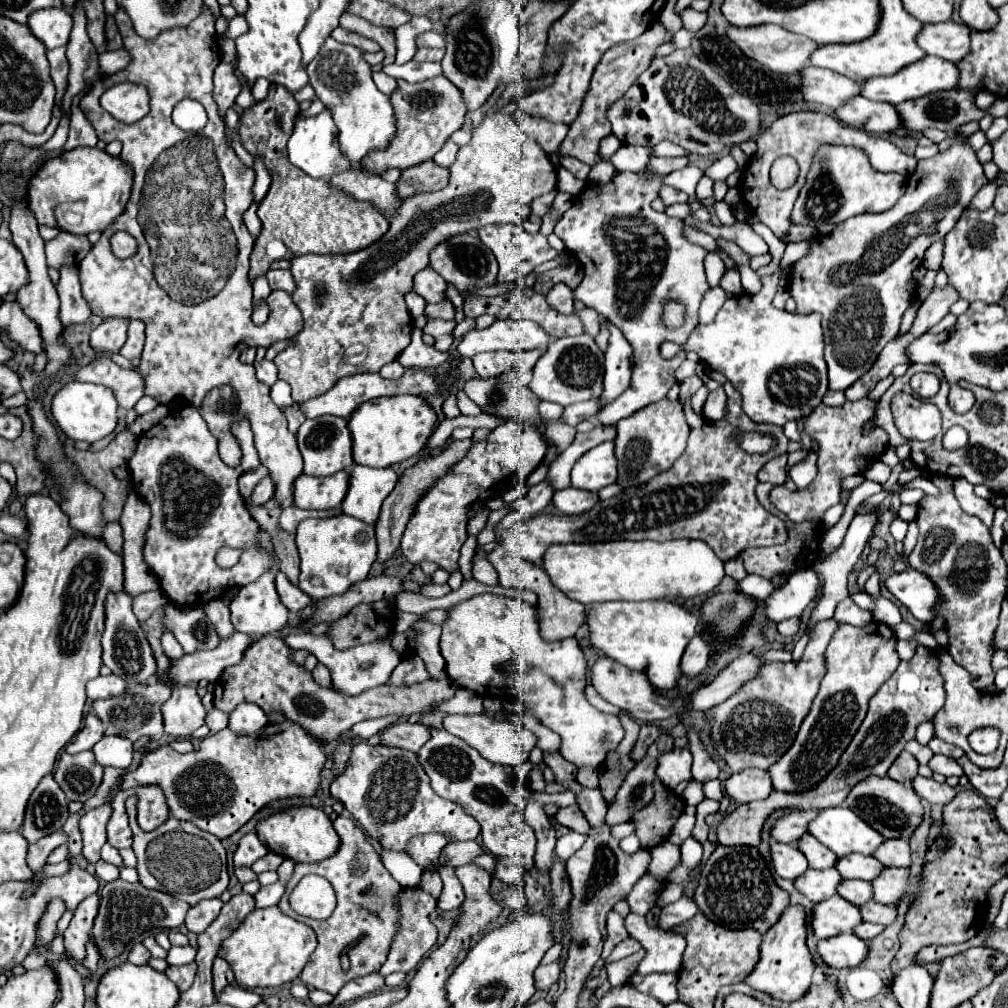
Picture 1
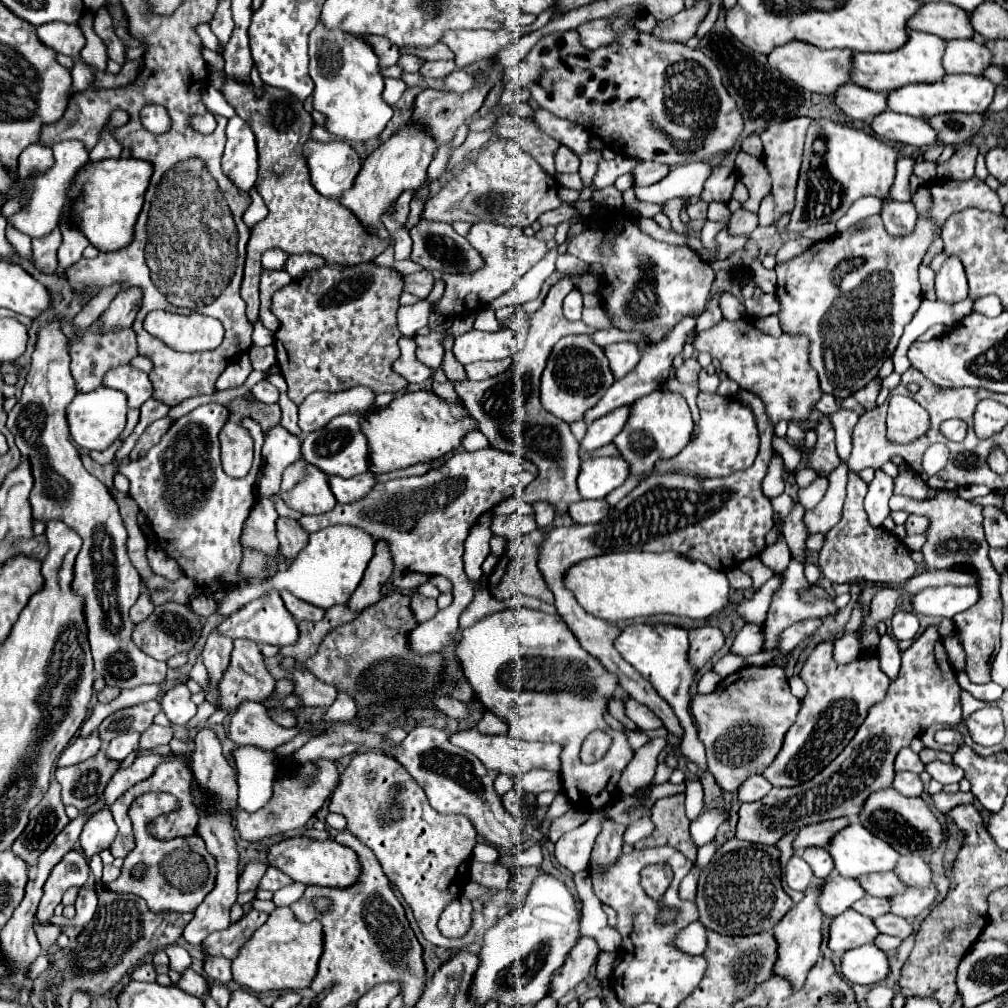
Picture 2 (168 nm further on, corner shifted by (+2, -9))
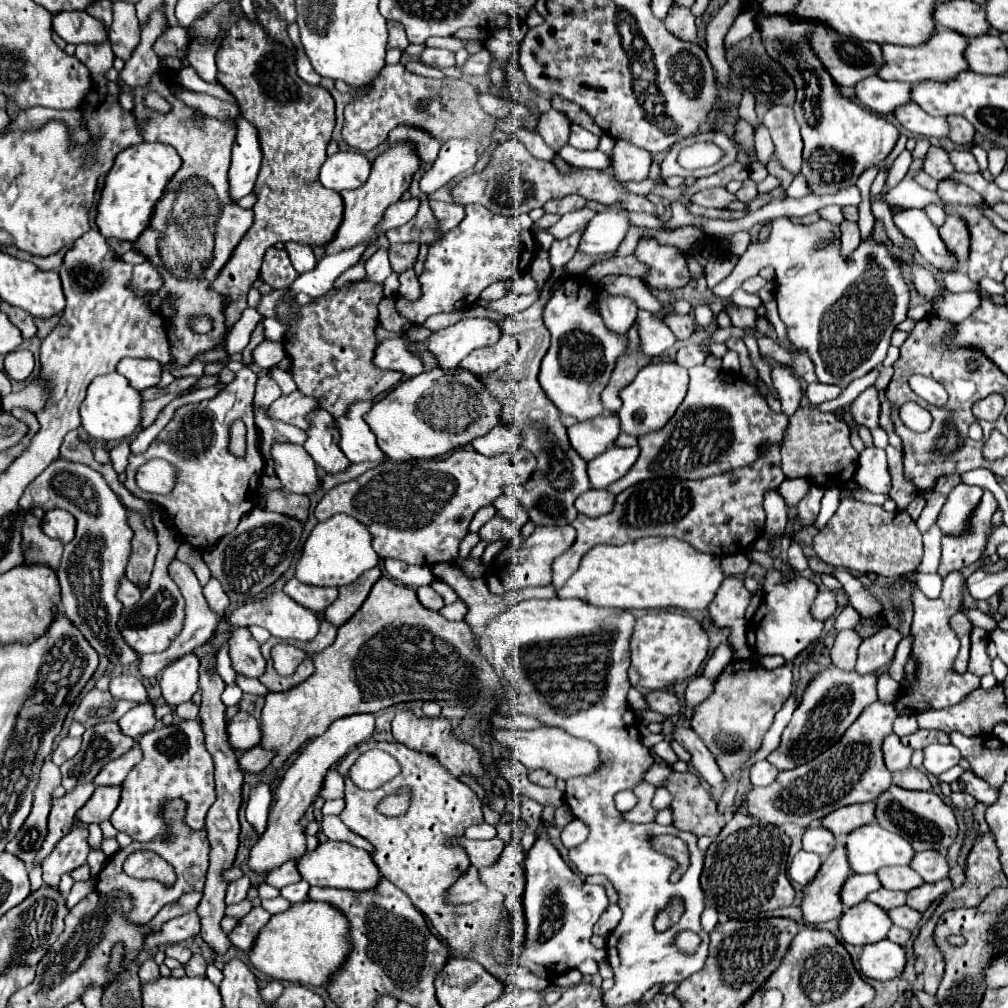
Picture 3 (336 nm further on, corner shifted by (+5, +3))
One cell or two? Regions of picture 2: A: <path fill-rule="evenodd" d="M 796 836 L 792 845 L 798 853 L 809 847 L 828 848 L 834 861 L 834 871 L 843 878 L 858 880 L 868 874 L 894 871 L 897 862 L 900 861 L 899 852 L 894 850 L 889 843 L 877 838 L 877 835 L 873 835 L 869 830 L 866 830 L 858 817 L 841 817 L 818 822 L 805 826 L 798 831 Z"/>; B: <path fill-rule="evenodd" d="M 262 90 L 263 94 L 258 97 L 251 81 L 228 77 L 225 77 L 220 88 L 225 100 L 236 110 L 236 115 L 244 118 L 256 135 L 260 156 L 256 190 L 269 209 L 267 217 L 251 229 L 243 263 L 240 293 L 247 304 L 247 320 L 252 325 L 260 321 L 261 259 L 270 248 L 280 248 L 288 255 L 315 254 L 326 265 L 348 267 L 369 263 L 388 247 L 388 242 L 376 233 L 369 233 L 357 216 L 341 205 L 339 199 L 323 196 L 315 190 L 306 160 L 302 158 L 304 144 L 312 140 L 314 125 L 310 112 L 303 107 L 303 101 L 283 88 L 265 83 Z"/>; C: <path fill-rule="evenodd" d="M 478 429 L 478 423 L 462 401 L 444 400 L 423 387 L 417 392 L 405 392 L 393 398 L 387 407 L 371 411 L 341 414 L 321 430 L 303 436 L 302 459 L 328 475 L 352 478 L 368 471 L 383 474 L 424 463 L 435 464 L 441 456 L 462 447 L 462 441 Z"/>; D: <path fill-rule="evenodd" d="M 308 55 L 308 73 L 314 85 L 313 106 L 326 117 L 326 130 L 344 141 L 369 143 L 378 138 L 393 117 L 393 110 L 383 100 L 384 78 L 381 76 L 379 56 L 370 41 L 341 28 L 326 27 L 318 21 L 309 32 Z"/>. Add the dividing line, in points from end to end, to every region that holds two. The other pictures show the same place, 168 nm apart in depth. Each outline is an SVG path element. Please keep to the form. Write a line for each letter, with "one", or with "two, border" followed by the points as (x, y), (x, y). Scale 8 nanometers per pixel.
A: two, border (851, 818), (848, 824), (825, 846)
B: one
C: two, border (365, 412), (359, 424), (362, 433), (367, 439), (370, 470)
D: one

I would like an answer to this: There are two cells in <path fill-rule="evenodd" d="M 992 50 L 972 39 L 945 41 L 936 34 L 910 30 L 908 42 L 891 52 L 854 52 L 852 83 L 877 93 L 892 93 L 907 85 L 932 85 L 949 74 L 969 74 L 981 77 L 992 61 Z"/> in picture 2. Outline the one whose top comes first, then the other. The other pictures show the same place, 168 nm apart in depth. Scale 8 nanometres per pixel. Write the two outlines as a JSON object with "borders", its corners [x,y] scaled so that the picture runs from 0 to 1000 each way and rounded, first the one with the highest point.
{"borders":[[[[903,30],[901,42],[884,52],[854,53],[847,52],[845,82],[870,92],[885,92],[900,84],[925,84],[935,80],[939,71],[935,65],[938,41],[929,34]]],[[[964,39],[938,41],[938,55],[935,58],[939,73],[961,73],[973,76],[984,61],[984,50]]]]}

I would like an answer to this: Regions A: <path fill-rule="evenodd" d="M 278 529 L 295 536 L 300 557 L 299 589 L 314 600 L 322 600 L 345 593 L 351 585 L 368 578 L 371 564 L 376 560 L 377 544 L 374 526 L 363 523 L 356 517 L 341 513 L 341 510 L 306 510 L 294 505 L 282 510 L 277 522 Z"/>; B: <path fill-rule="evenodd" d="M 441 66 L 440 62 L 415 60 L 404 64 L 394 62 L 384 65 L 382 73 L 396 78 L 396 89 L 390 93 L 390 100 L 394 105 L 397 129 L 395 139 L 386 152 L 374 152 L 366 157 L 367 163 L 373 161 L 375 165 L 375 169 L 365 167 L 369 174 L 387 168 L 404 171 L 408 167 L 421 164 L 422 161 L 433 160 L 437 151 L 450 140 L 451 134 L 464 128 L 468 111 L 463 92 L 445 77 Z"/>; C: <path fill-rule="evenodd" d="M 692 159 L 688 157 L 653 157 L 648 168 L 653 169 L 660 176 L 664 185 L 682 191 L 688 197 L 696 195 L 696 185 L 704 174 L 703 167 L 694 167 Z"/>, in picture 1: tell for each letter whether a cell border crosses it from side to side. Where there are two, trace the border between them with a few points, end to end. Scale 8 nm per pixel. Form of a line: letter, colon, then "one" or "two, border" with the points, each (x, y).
A: two, border (340, 513), (323, 517), (307, 517), (296, 526), (294, 534)
B: two, border (442, 74), (415, 82), (399, 77), (396, 78)
C: two, border (691, 163), (676, 170), (662, 177)

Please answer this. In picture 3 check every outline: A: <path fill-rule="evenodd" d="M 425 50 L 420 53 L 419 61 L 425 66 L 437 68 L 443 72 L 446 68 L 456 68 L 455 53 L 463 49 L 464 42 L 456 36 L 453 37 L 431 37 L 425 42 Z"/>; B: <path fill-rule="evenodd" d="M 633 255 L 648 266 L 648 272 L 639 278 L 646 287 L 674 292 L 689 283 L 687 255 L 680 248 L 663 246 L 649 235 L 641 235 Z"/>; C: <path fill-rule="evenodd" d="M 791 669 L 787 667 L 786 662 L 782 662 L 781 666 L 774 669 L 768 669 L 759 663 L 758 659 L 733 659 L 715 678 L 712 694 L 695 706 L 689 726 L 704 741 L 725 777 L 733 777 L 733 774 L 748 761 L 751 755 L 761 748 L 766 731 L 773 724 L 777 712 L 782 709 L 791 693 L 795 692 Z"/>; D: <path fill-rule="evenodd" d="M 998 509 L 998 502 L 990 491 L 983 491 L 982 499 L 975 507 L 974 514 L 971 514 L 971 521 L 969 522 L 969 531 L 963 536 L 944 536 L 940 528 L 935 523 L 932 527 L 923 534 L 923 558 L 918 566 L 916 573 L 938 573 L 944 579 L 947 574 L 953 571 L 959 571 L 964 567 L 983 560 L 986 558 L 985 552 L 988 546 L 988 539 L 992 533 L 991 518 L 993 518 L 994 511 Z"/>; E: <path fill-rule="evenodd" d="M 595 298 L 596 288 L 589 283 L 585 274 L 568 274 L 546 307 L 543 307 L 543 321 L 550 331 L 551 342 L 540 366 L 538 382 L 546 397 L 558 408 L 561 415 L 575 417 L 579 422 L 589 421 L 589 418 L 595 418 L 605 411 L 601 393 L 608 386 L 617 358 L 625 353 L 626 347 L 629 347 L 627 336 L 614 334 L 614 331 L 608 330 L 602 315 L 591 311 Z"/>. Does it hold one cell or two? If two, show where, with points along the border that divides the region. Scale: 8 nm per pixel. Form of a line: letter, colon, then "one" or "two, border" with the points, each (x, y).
A: two, border (425, 47), (447, 48), (455, 52)
B: one
C: one
D: two, border (942, 535), (940, 538), (940, 558), (936, 568), (937, 571)
E: one

